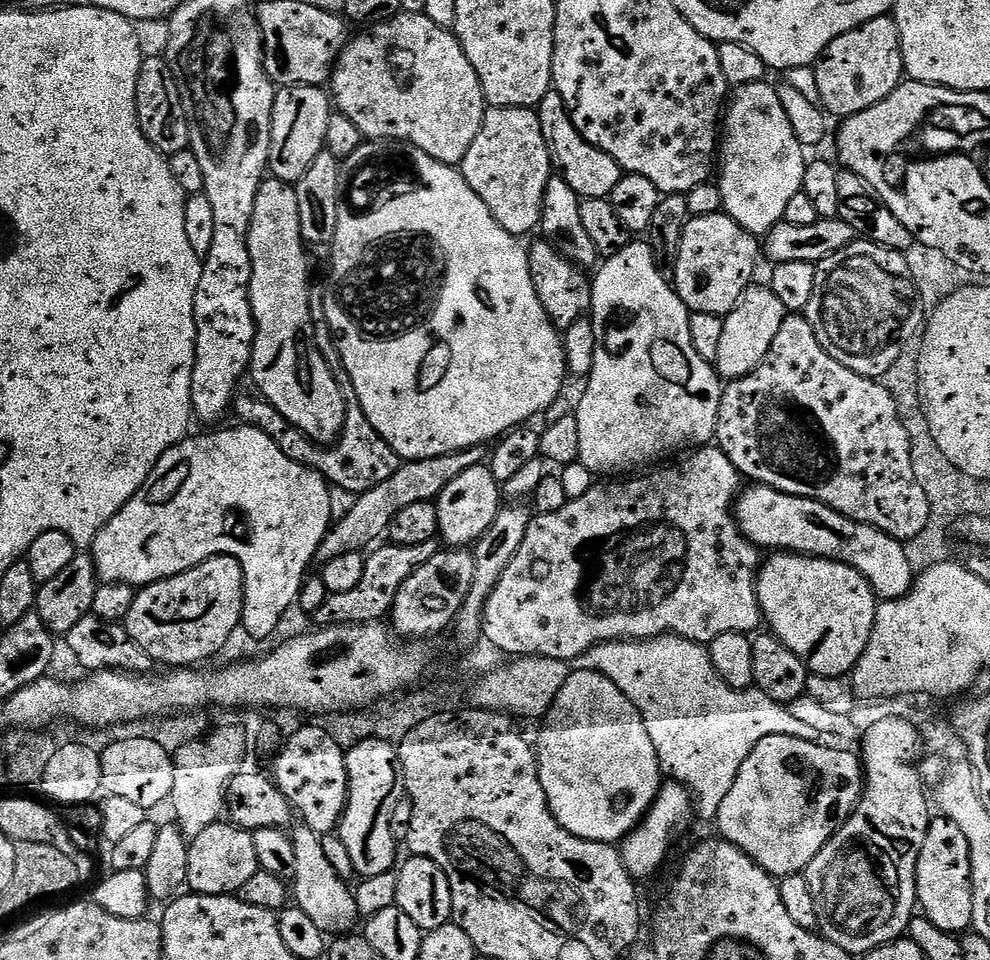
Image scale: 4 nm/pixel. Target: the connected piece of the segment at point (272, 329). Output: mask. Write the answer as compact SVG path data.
M265 178L260 183L258 194L254 198L254 214L248 231L248 249L252 263L252 277L248 297L252 303L252 313L256 319L256 337L252 343L252 363L250 380L256 383L255 391L266 401L269 408L278 410L282 418L293 424L315 444L327 446L339 436L344 425L344 399L330 366L322 358L312 337L310 322L310 298L313 289L308 288L308 256L306 245L300 233L298 222L298 198L293 185L283 180Z

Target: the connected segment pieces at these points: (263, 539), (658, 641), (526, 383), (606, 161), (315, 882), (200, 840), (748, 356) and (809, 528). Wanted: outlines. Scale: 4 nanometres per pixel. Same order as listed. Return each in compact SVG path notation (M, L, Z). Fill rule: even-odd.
M251 426L235 427L224 428L221 432L208 432L205 436L192 434L181 440L179 444L175 444L173 448L167 448L162 454L162 458L158 458L158 462L150 470L146 482L134 494L134 498L130 498L130 502L126 502L126 506L122 506L122 510L118 514L114 514L112 521L91 541L90 555L92 567L96 569L97 577L103 583L131 584L133 586L156 584L159 580L182 574L186 570L198 566L204 560L209 560L212 556L232 556L244 571L244 616L246 619L242 624L242 632L245 632L252 640L264 640L267 636L275 634L280 619L288 612L288 607L291 604L293 607L300 599L300 588L309 571L309 569L307 570L308 563L311 565L315 561L320 543L324 541L324 535L334 523L330 506L332 488L328 481L313 468L286 458L286 454L282 454L282 450L278 450L276 443L262 430Z
M669 634L649 640L613 640L611 644L596 644L574 661L574 668L578 672L602 673L610 678L610 682L614 682L614 686L618 686L622 694L626 694L626 698L630 698L632 705L640 712L646 734L650 734L650 742L654 742L663 775L669 781L683 784L688 789L695 815L709 822L715 821L726 794L730 794L730 786L734 786L738 778L742 762L750 758L750 750L754 750L762 738L797 736L803 740L820 739L819 732L790 714L788 705L776 703L765 692L735 692L726 686L710 662L707 647L681 636Z
M361 142L358 150L340 165L338 202L338 230L330 245L332 293L329 291L324 298L328 329L332 332L346 374L350 374L350 382L354 382L354 394L358 394L366 418L370 418L370 426L390 442L401 461L438 458L479 444L487 445L488 440L499 441L504 433L527 425L535 416L537 419L543 414L558 396L566 377L561 333L548 319L542 302L538 302L530 278L528 248L520 245L523 243L510 235L494 214L490 214L490 206L470 190L470 182L466 182L459 167L438 162L430 158L430 154L418 150L418 146L407 142Z
M555 90L548 92L546 98L542 98L538 109L540 125L542 126L542 138L546 140L546 150L550 150L550 158L555 175L560 176L579 196L585 200L602 200L611 197L614 186L618 186L622 169L610 154L590 146L582 134L574 126L562 98Z
M303 822L293 825L288 837L294 846L294 858L297 859L295 878L292 881L292 898L295 905L303 910L304 914L309 915L318 930L322 930L326 936L351 933L355 929L354 924L360 920L356 895L347 881L341 879L326 860L321 844L322 838Z
M217 822L202 830L202 834L189 843L188 857L187 887L198 896L231 896L239 893L240 888L246 886L246 882L250 882L250 878L260 871L252 833L245 832L231 822Z
M753 282L745 290L742 298L724 317L722 343L718 346L718 358L714 365L721 381L731 382L753 372L766 358L774 338L778 338L778 330L782 330L782 322L786 313L778 294L767 284Z
M753 483L748 487L735 501L734 519L749 544L761 550L772 548L768 550L842 562L858 570L881 601L897 600L911 590L912 560L904 549L907 547L890 534L854 518L846 518L846 514L838 514L838 510L805 496L779 492L765 484Z

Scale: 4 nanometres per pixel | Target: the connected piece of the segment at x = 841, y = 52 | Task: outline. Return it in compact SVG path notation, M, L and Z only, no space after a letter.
M891 15L879 16L866 22L860 28L842 34L824 51L814 65L816 71L816 92L825 113L833 117L847 118L882 102L905 79L904 59L900 49L900 35L895 19Z

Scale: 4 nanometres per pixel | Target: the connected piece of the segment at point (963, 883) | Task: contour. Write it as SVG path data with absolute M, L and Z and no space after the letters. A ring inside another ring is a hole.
M945 816L929 819L926 838L918 854L916 867L916 898L919 911L938 930L964 934L972 928L974 894L972 893L972 859L970 842L961 828Z

